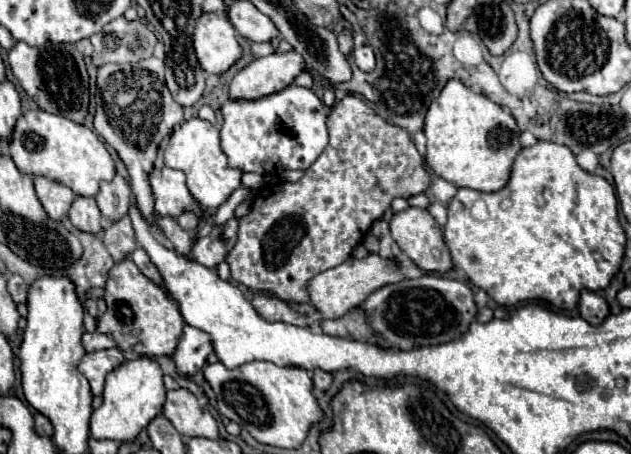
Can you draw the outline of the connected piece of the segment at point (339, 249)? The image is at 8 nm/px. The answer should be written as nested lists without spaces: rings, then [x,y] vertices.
[[[347,94],[337,102],[327,116],[329,144],[323,154],[305,170],[299,182],[281,182],[261,188],[255,194],[253,208],[247,216],[239,218],[239,240],[227,254],[231,278],[251,290],[271,292],[287,304],[309,302],[307,284],[313,276],[339,266],[351,256],[351,250],[361,244],[363,232],[383,216],[395,196],[409,198],[429,188],[431,176],[423,168],[423,158],[401,126],[393,126],[379,118],[361,98]]]

